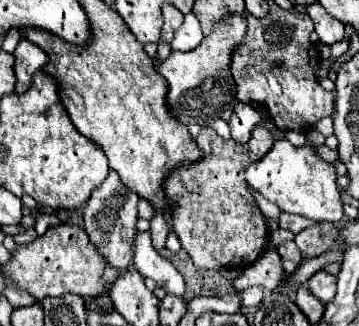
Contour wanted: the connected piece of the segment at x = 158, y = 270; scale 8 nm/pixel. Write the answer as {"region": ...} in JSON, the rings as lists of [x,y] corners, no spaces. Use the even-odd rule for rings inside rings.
{"region":[[[136,233],[132,263],[136,263],[136,269],[144,275],[154,279],[160,287],[164,287],[170,295],[184,297],[184,279],[176,271],[176,267],[164,259],[160,253],[152,249],[150,233]]]}

